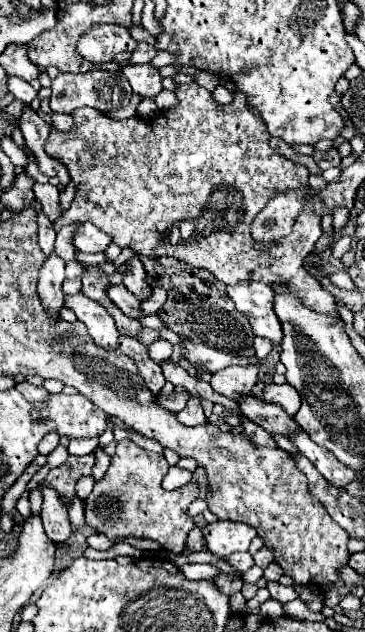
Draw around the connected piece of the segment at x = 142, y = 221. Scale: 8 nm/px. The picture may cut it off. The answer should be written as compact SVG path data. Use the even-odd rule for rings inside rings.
M195 83L177 85L175 97L177 105L161 111L153 119L129 117L117 121L93 107L81 107L71 113L75 123L71 131L63 133L59 129L51 129L51 135L45 143L45 153L69 169L71 181L77 189L71 207L64 211L59 223L53 224L55 232L58 233L71 221L91 221L105 231L113 243L119 247L133 247L137 255L167 255L181 259L193 267L211 271L225 285L233 285L243 279L261 281L267 285L283 283L285 287L281 287L281 291L291 291L307 307L337 315L339 311L333 295L325 291L323 285L303 267L305 257L315 249L315 243L323 233L321 217L311 209L309 197L305 199L301 217L297 217L293 231L287 237L277 239L267 251L253 249L255 239L251 237L251 221L267 205L267 201L281 191L305 189L309 179L307 167L269 149L269 131L265 131L261 119L247 109L245 95L241 95L241 91L235 93L235 99L229 105L215 103L211 91Z

